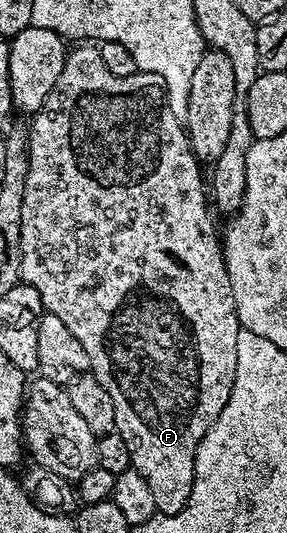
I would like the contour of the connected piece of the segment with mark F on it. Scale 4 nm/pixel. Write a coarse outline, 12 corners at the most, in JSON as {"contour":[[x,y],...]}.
{"contour":[[68,50],[19,278],[182,512],[239,314],[161,77]]}

